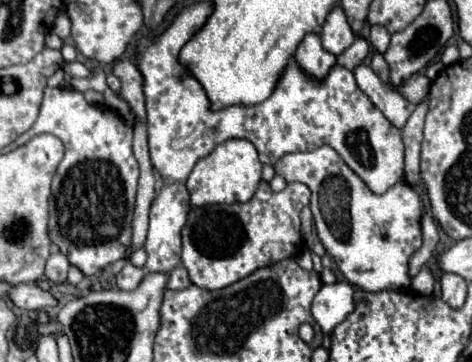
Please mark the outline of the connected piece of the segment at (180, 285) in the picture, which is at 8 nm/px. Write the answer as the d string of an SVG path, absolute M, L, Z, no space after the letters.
M178 265L170 271L170 277L168 277L168 289L186 289L190 285L190 277L188 277L188 271Z

